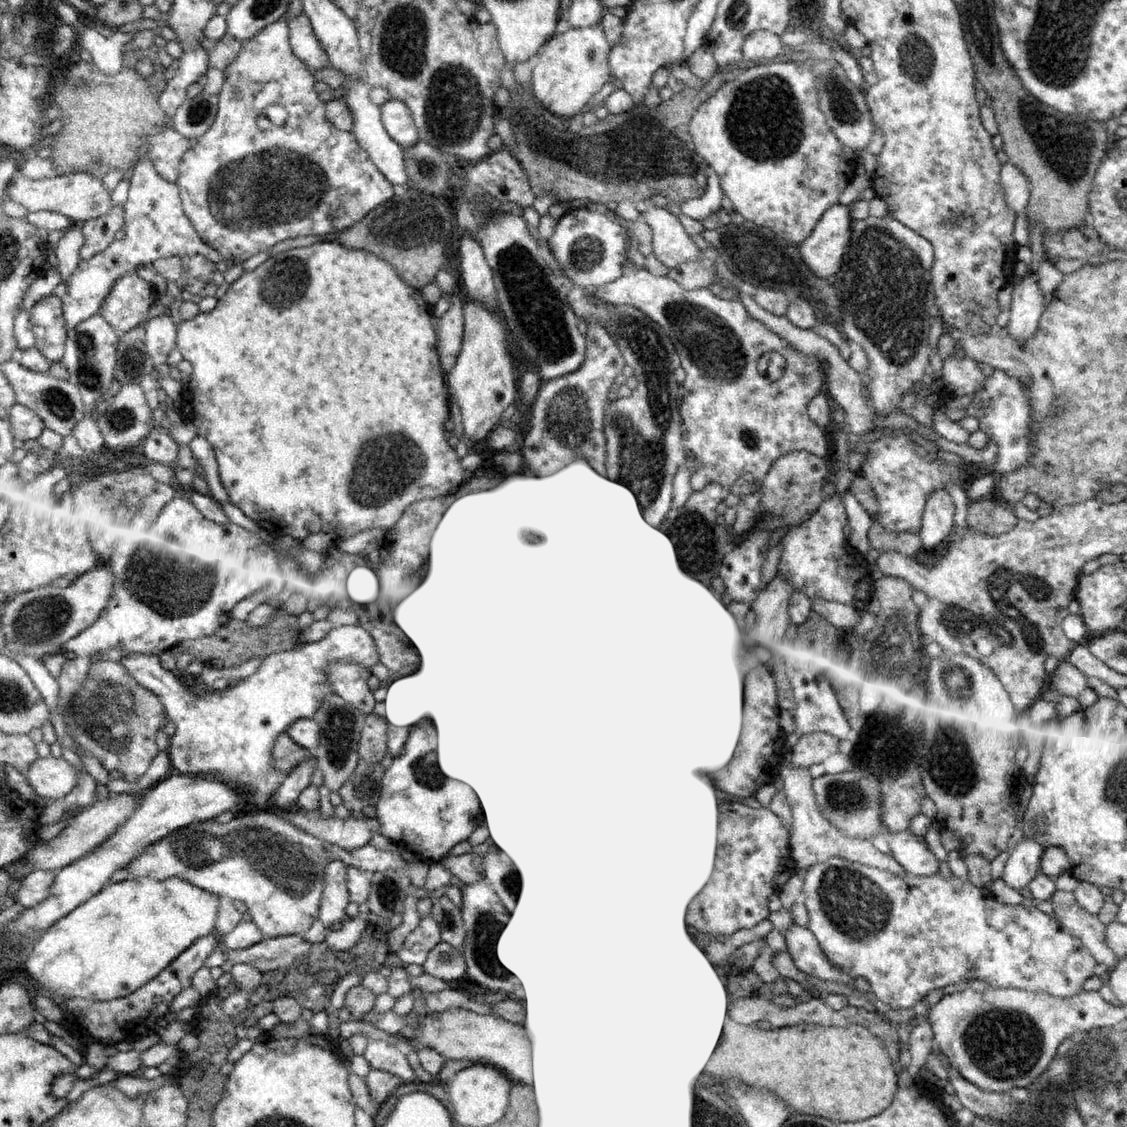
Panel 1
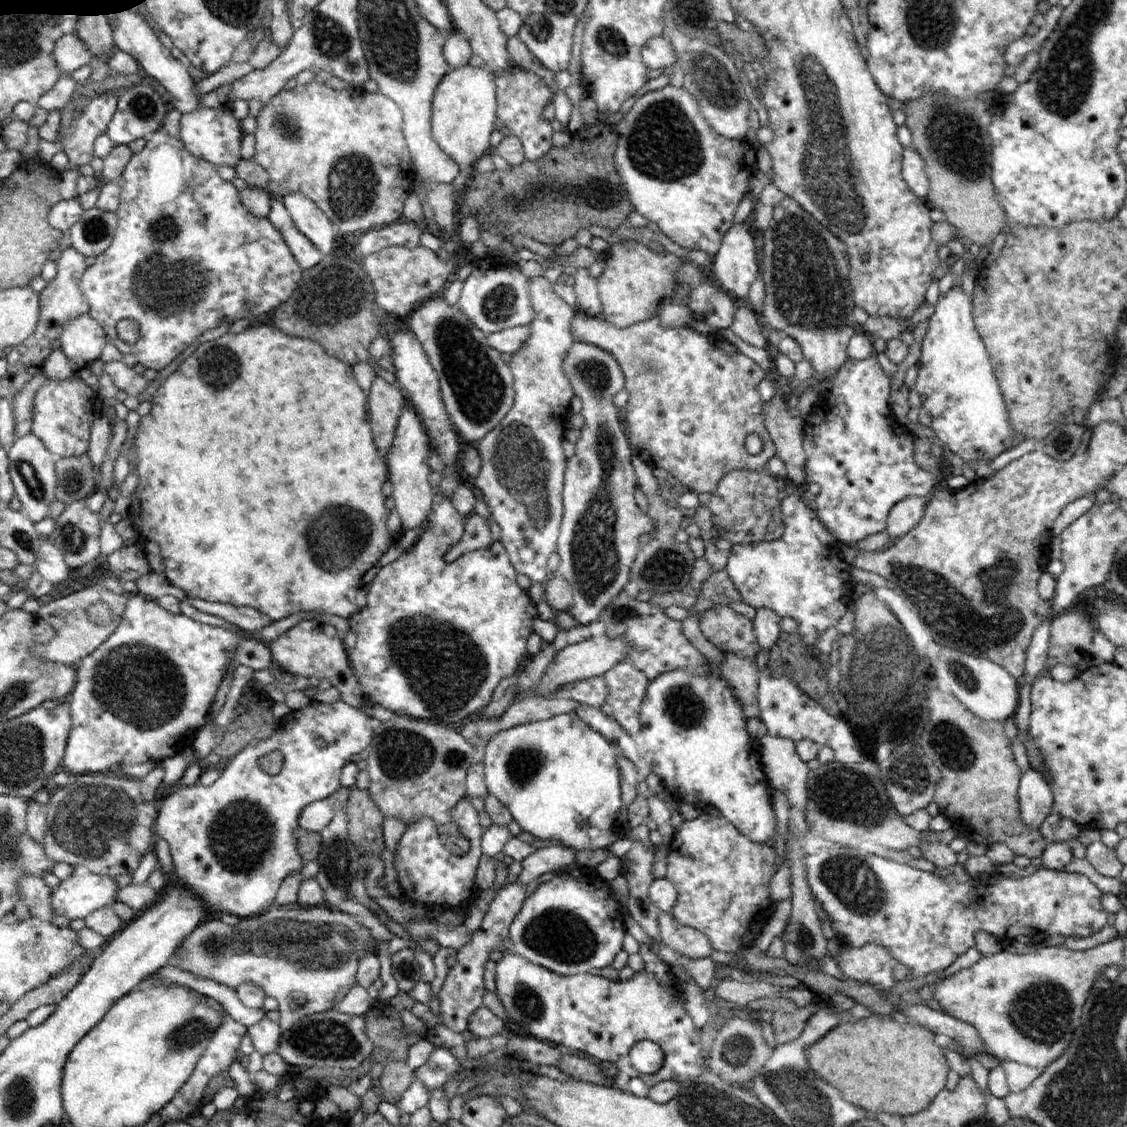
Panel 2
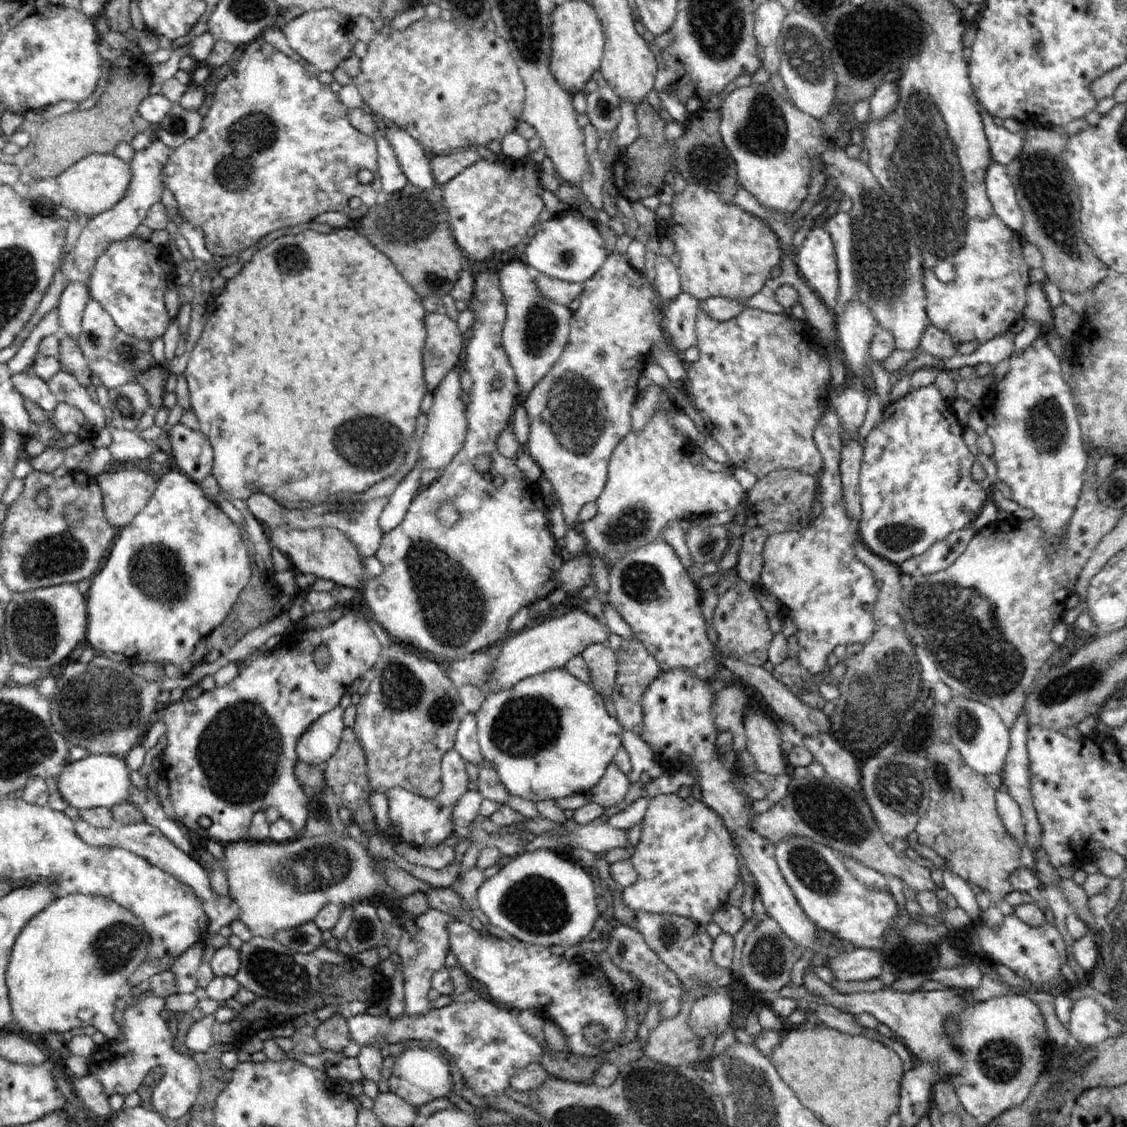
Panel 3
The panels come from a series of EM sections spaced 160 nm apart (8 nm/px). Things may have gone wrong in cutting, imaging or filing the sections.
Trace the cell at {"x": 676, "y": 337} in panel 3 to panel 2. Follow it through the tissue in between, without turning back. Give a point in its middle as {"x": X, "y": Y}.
{"x": 598, "y": 543}

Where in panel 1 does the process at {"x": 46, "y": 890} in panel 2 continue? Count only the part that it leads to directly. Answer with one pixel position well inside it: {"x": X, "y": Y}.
{"x": 19, "y": 751}

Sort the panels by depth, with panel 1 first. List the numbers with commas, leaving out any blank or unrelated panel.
1, 2, 3

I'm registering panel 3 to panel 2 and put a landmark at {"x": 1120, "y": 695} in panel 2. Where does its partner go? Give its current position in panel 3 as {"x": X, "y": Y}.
{"x": 1109, "y": 751}

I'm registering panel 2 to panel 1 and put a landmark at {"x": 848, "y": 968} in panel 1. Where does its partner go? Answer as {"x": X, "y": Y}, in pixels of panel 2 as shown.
{"x": 876, "y": 959}

